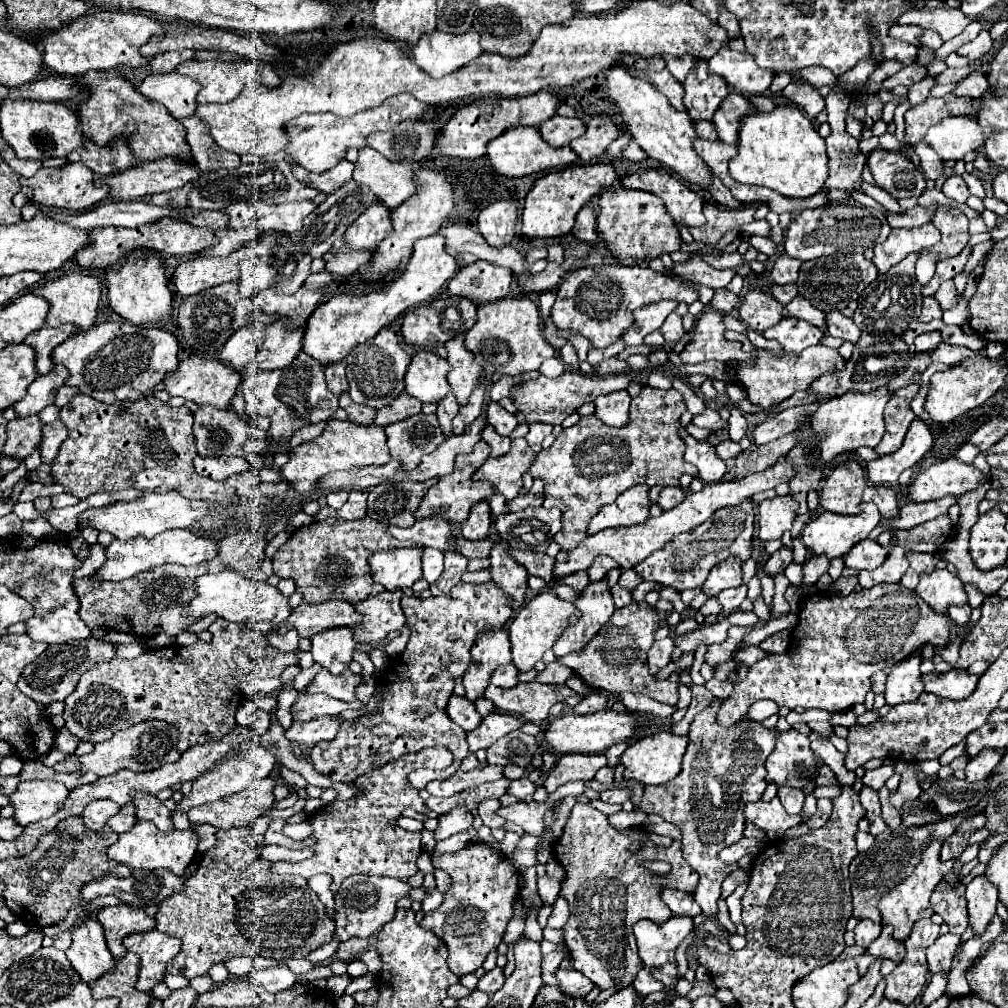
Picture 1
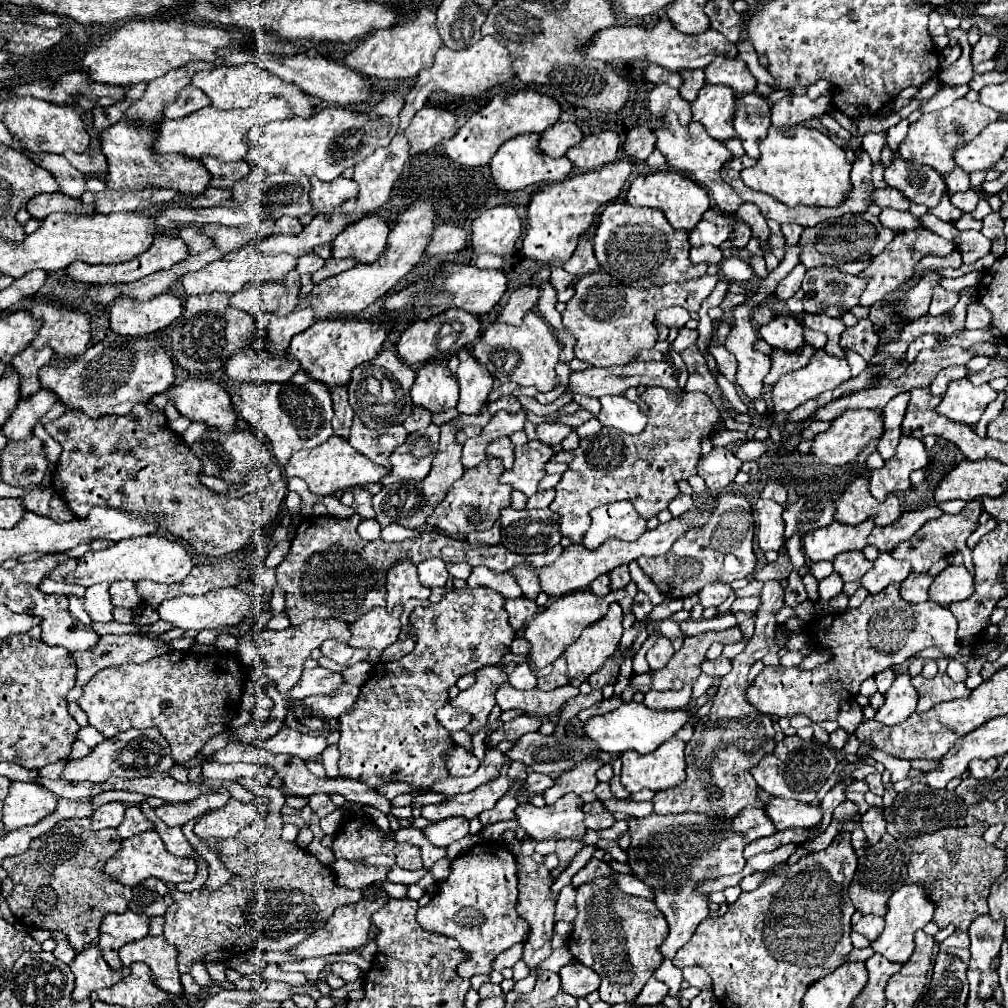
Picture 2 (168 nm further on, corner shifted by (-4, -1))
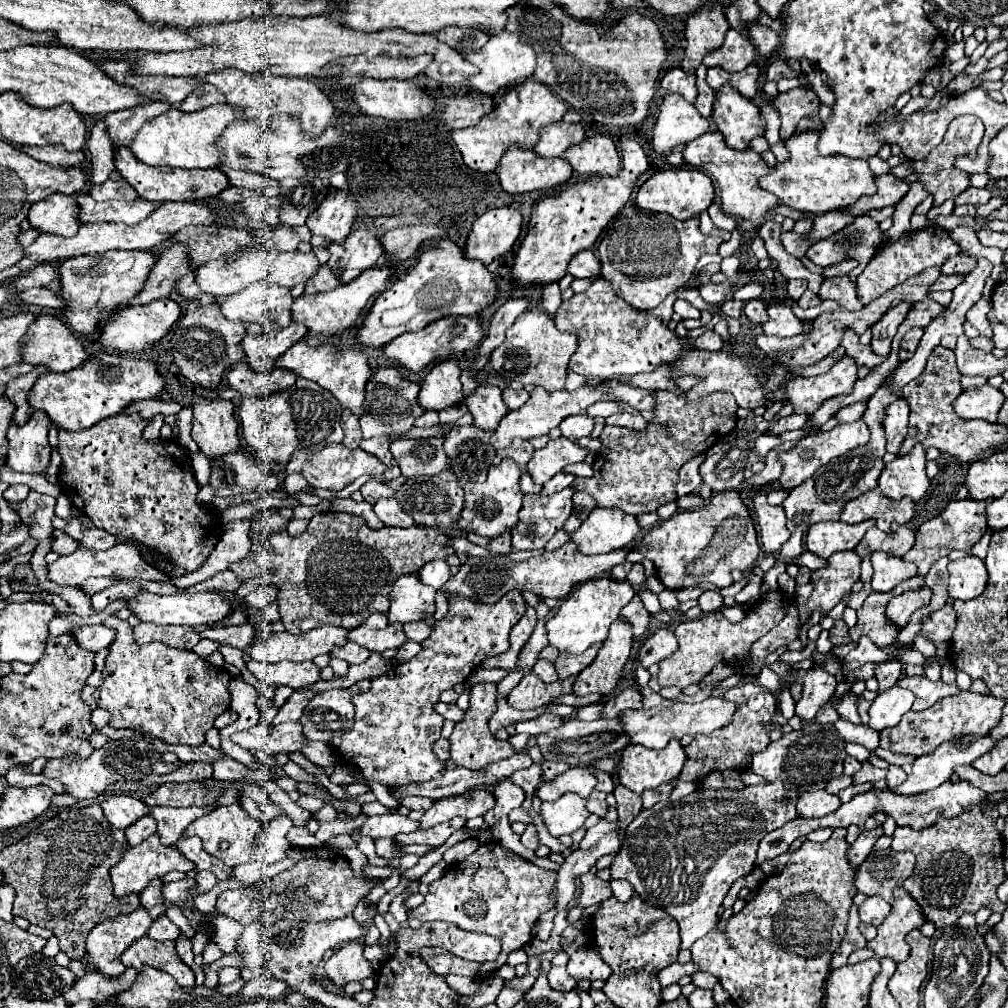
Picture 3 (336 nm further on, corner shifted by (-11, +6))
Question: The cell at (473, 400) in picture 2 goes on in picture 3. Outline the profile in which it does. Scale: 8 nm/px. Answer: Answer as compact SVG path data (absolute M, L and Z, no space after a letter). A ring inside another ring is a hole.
M479 383L477 391L465 401L465 405L473 415L473 423L483 431L495 431L499 421L507 413L501 389L489 383Z

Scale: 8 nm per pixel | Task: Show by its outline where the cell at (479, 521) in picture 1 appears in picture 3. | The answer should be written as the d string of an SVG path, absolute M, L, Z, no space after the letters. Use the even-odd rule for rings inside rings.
M505 531L501 537L481 537L477 533L469 533L467 535L469 541L473 541L475 545L481 545L485 549L489 549L491 553L509 553L511 551L511 533Z

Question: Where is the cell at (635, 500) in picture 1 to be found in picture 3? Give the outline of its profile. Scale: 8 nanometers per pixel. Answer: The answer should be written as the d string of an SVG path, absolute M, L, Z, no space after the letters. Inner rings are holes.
M593 509L571 541L583 555L599 555L621 549L637 539L639 525L633 515L621 513L619 509Z

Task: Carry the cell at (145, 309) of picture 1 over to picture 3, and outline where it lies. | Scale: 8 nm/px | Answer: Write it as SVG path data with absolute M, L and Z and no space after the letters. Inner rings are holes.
M173 299L165 301L153 301L149 305L135 305L135 307L125 307L113 315L113 319L103 327L103 333L99 337L99 343L105 349L113 349L117 353L129 353L129 355L143 355L149 351L161 337L165 337L171 329L171 325L179 319L181 309Z

